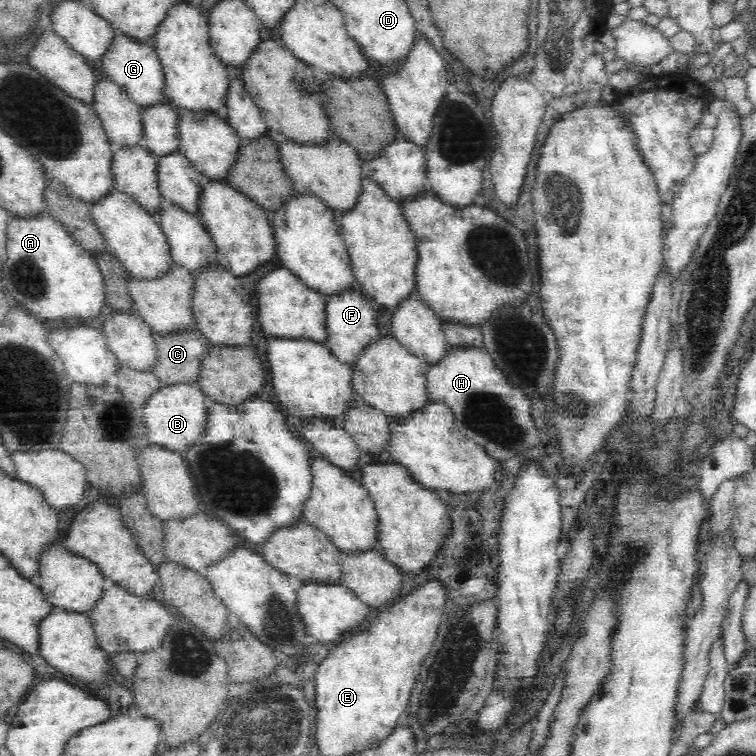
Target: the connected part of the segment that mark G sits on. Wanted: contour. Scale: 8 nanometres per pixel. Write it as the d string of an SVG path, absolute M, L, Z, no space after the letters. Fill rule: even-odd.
M115 32L98 61L102 62L107 78L121 87L139 108L166 102L162 67L150 42L140 42L130 35Z

